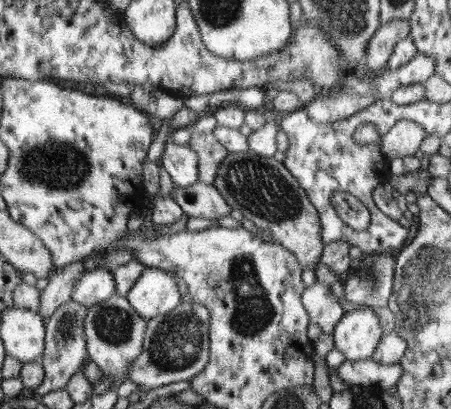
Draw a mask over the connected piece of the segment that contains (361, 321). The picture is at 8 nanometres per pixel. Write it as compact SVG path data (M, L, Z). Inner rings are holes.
M371 308L346 311L333 330L334 348L348 360L370 358L383 335L378 316Z

